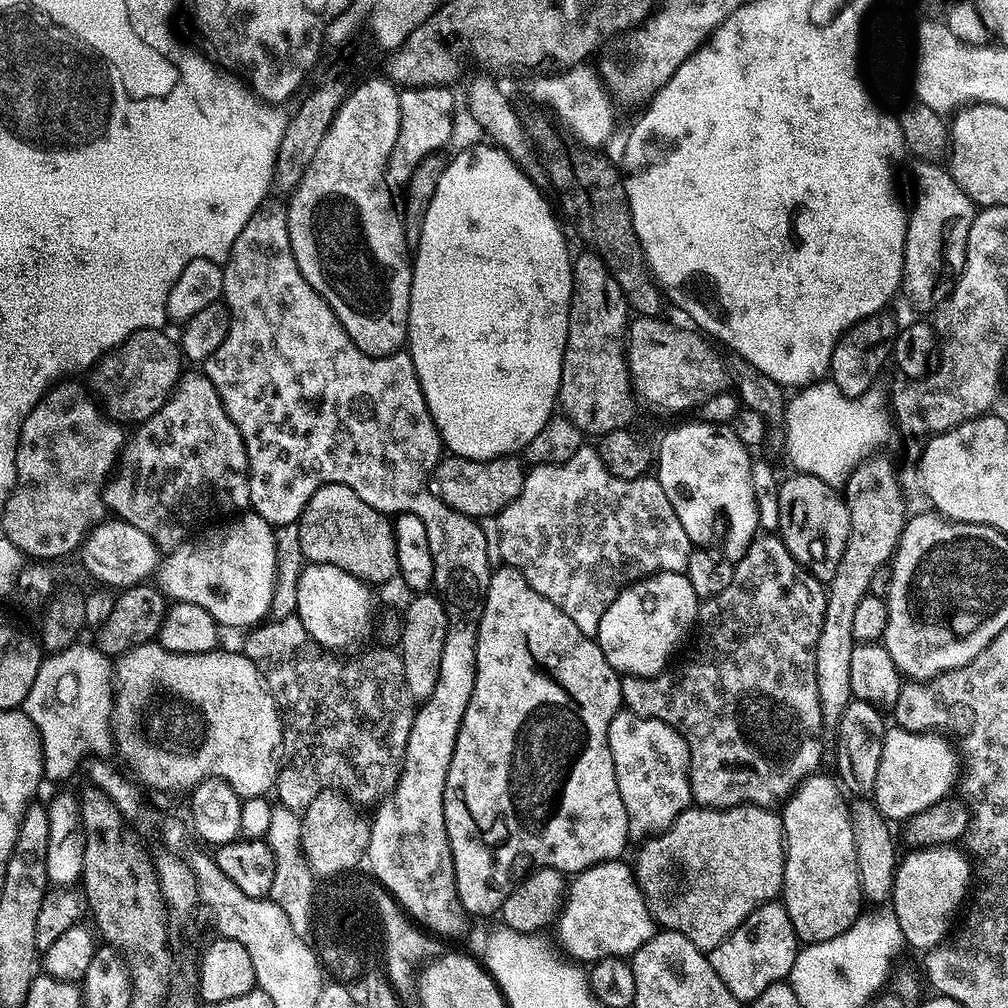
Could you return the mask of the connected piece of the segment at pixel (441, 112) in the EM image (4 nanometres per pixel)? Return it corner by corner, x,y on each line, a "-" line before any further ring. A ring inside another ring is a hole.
448,86
439,88
405,88
400,92
400,125
394,150
388,159
388,179
393,185
407,185
408,179
418,170
423,160
429,159
432,151
443,146
452,136
452,115
456,112
456,96

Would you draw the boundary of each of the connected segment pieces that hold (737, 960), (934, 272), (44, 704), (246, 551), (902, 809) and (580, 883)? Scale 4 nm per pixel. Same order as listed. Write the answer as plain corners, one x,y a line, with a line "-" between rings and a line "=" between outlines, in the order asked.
765,902
757,904
756,909
722,943
711,948
707,958
714,966
714,974
726,982
726,990
730,990
734,998
750,1002
758,998
766,986
787,981
797,951
796,931
783,903
=
920,162
916,168
916,205
908,212
908,229
904,243
904,279
902,292
916,310
939,309
947,301
956,285
956,279
964,273
966,262
966,238
970,238
970,226
974,222
978,205
954,182
951,171
936,162
=
77,642
66,650
47,655
40,663
38,675
24,699
22,710
34,722
43,746
44,777
58,782
66,779
84,758
106,758
115,749
112,736
112,710
115,700
114,666
111,659
95,645
=
251,510
229,519
227,524
228,529
216,528
220,526
209,527
204,530
209,530
209,532
201,531
196,534
201,534
201,536
193,535
183,544
171,549
159,561
160,584
158,583
158,588
169,601
181,600
194,602
194,606
202,606
202,610
206,610
216,619
217,625
224,627
225,624
228,628
248,630
259,625
271,611
273,586
276,581
275,531
273,525
266,522
266,518
262,518
=
899,726
889,727
884,734
882,758
878,762
874,789
876,809
889,822
903,822
934,806
951,793
948,792
951,788
953,791
954,779
958,774
957,760
949,741
938,734
911,732
=
619,859
595,864
584,872
575,873
573,880
576,881
567,885
558,929
561,942
568,947
569,957
580,962
595,962
607,956
628,958
656,935
658,925
652,919
633,865
624,863
623,859

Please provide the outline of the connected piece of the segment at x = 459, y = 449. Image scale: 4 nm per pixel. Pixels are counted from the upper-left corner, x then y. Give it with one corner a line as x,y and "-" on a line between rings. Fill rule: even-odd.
497,146
490,148
476,148
473,152
460,152
452,161
444,164
442,178
438,178
438,186
434,190
434,198
430,198
430,210
426,210
426,218
422,222
422,234
420,239
414,244
414,259
412,262
412,285
410,286
410,310
408,311
408,339
406,341
406,351
412,357
414,370
418,374
418,382
422,386
422,394
426,398
426,406
430,410
432,420
436,423
436,428
440,431
440,438
443,447
453,456
461,456
466,459
488,460
500,457
511,457
513,454
523,453
524,448
530,442
530,438
536,437
538,430
546,426
546,422
557,411
560,398
560,383
562,382
562,362
564,361
564,351
566,350
566,338
568,337
568,315
572,305
572,261
573,257
568,256
568,244
564,241
564,232
560,229
560,224
556,221
556,216
552,213
550,200
543,197
539,190
531,182
522,169
520,169
503,151

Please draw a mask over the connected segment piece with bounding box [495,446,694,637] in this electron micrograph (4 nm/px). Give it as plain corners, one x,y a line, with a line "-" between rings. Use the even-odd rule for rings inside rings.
591,446
580,448
578,454
574,454
574,458
561,464
537,464
529,467
524,477
521,493
499,511
495,521
495,536
500,539
501,561
507,567
520,571
534,591
542,594
542,598
554,602
554,606
558,606
558,610
562,610
562,614
566,614
566,618
570,618
570,622
574,622
574,626
578,626
582,634
590,637
595,637
598,626
602,622
602,614
606,614
610,602
618,598
623,588
627,588
629,584
645,576
655,576
658,572
684,572
688,567
690,554
694,551
692,540
686,534
686,530
682,530
682,522
678,522
678,514
674,514
674,506
670,506
670,498
666,498
666,490
662,490
655,475
645,474
633,480
618,478
610,474
610,470
606,470
599,451

